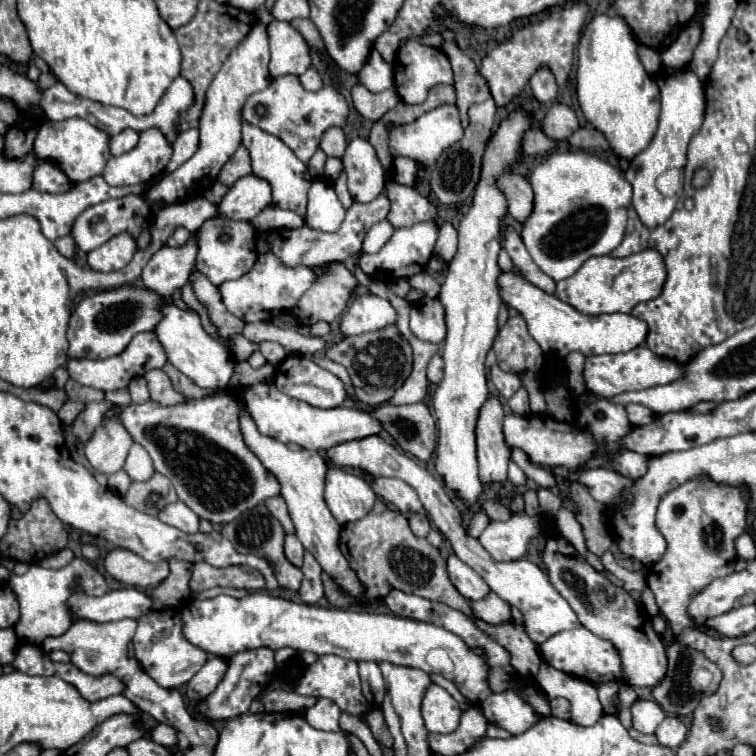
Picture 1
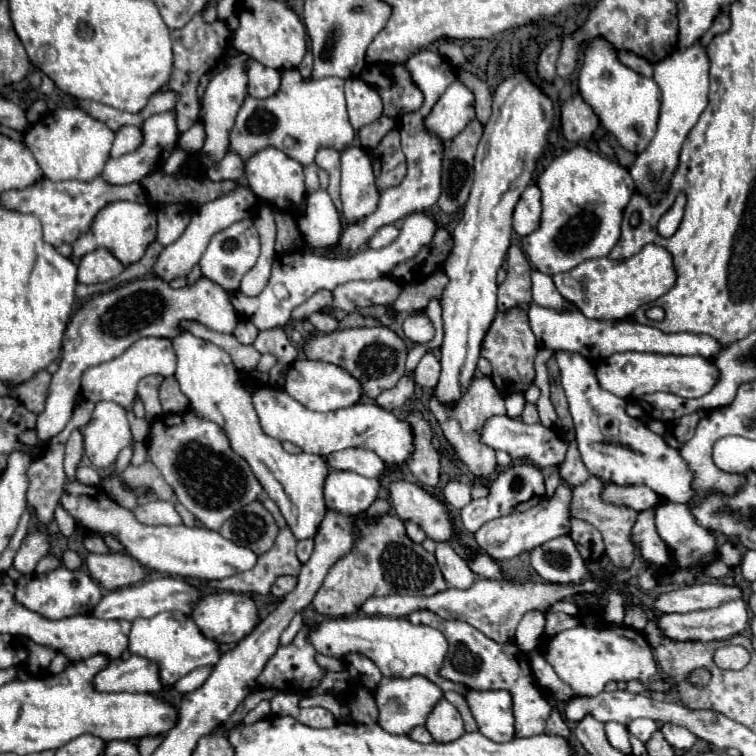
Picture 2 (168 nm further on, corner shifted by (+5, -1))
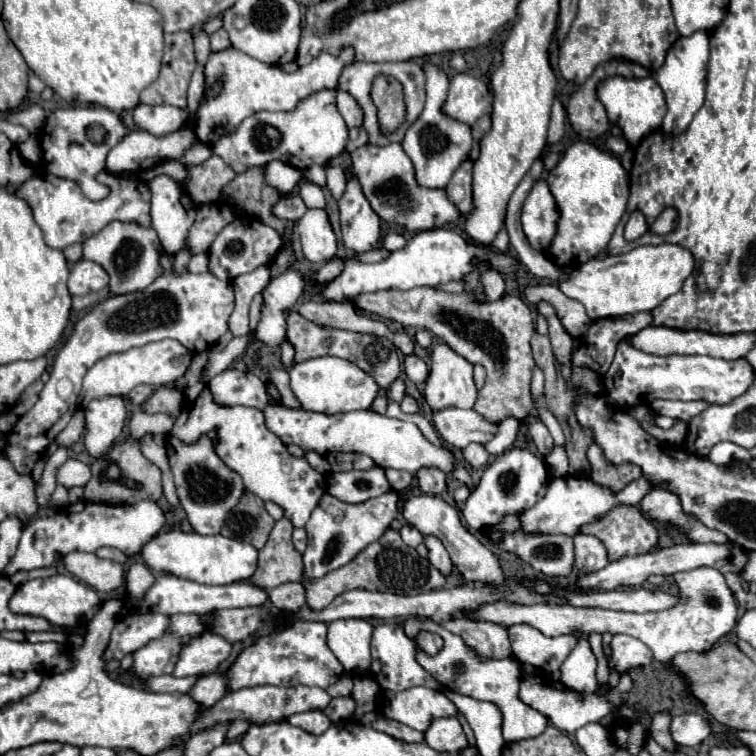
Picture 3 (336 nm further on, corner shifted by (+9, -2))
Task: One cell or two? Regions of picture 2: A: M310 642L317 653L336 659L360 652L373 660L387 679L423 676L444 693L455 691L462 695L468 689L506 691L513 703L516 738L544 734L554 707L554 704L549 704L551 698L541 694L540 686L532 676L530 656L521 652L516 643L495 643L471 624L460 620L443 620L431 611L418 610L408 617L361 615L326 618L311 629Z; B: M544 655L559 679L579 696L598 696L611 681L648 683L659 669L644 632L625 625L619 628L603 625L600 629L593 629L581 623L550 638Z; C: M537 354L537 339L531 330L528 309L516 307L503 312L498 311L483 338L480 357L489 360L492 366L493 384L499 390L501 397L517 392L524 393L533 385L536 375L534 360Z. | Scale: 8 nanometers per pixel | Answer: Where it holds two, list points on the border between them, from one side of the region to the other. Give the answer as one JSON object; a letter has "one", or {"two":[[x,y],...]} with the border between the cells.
{"A":{"two":[[408,617],[412,623],[430,625],[443,634],[447,650],[438,673],[468,688]]},"B":"one","C":"one"}

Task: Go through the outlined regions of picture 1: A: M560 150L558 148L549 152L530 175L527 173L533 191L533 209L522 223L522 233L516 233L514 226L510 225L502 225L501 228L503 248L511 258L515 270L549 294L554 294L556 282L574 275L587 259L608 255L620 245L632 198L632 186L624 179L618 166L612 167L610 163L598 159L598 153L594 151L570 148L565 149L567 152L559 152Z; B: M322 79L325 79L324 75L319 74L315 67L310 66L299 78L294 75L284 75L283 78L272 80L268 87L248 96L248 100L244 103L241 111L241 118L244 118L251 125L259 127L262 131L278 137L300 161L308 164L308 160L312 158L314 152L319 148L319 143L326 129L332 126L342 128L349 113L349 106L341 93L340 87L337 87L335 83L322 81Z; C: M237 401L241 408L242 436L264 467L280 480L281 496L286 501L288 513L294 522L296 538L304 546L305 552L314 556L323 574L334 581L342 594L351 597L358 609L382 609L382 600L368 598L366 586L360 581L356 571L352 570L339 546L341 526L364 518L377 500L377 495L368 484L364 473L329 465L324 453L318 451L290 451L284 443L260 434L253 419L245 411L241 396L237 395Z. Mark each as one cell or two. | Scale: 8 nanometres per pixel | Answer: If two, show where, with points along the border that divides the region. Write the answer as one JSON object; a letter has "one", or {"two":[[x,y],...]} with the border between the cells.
{"A":{"two":[[520,234],[519,237],[532,261],[555,282]]},"B":{"two":[[299,78],[299,83],[306,90],[310,91],[317,90],[326,83]]},"C":{"two":[[329,465],[324,476],[323,498],[329,512],[340,526]]}}

